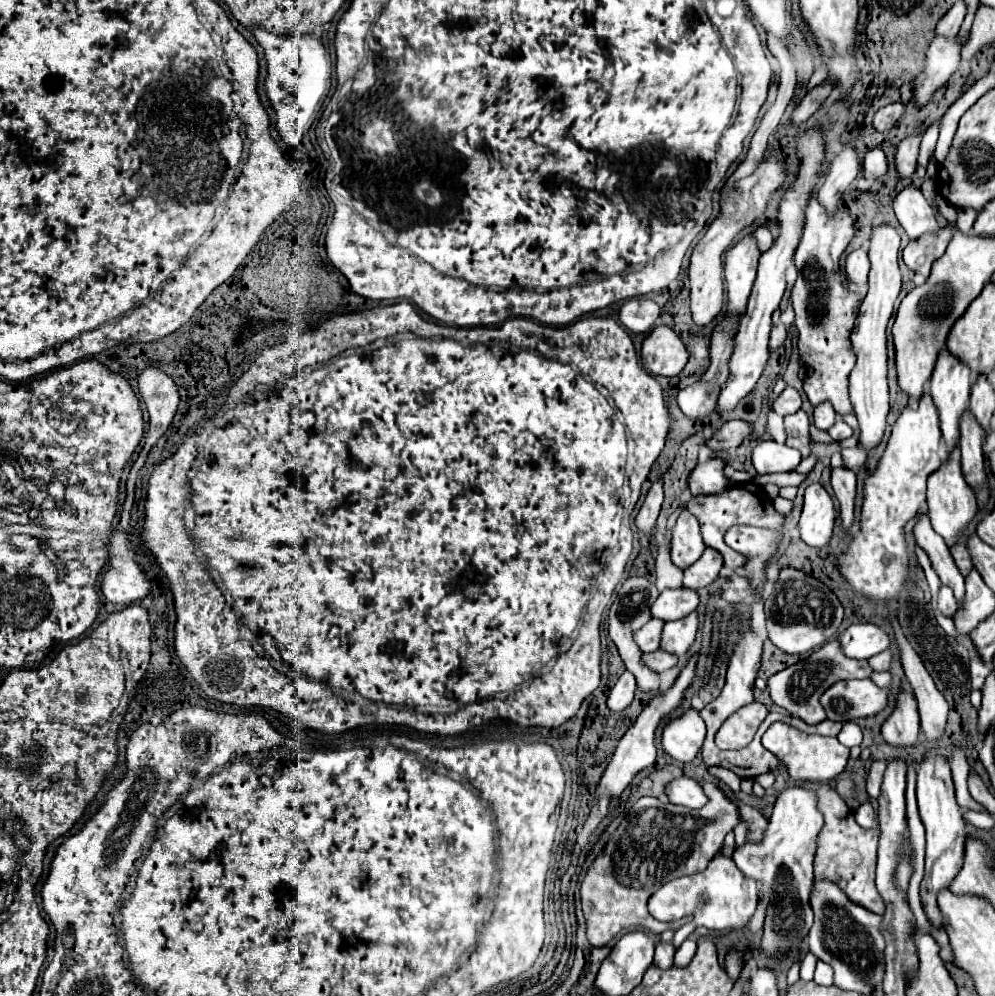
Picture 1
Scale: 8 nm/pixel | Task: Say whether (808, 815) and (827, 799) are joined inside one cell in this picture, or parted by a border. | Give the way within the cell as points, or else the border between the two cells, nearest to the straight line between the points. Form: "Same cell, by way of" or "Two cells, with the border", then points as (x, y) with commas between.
Two cells, with the border (800, 783), (801, 786), (815, 791), (815, 794), (818, 796), (818, 809), (822, 812), (824, 818), (824, 826), (817, 836), (816, 854)

